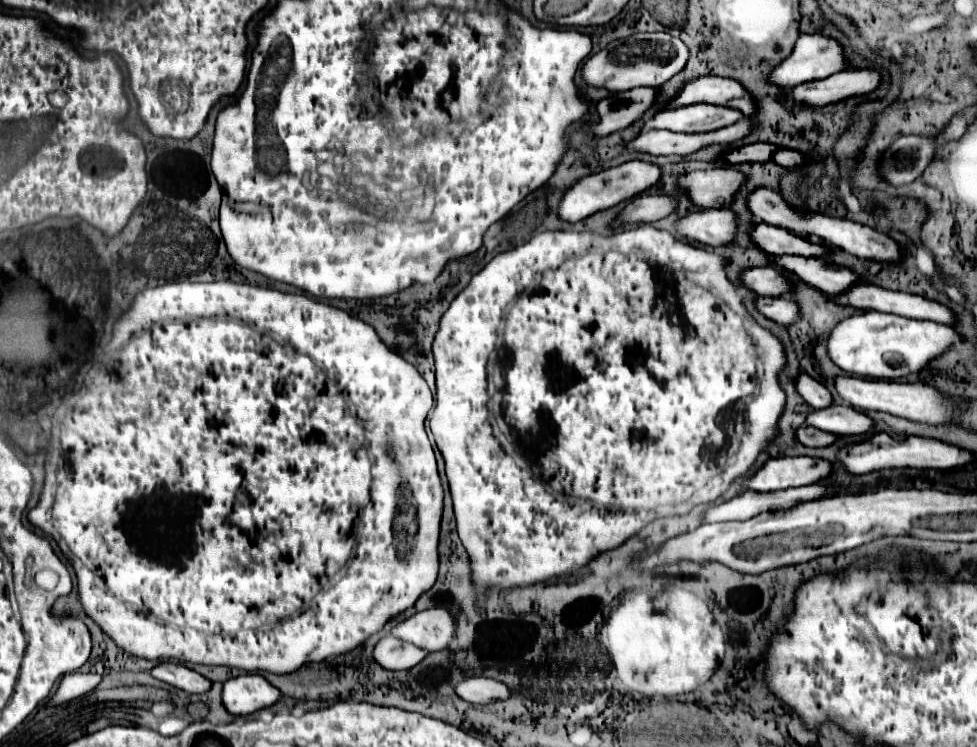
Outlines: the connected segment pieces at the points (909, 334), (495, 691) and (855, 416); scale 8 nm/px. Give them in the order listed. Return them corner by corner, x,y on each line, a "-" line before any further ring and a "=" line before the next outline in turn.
864,312
842,320
828,338
830,360
848,374
872,378
902,378
922,370
932,358
958,344
956,332
932,320
912,320
896,314
=
472,676
460,680
452,686
452,690
466,702
474,704
490,704
498,700
506,700
510,696
510,688
502,682
496,682
486,676
=
828,406
808,414
806,426
826,430
836,436
850,436
868,432
872,428
872,420
848,406

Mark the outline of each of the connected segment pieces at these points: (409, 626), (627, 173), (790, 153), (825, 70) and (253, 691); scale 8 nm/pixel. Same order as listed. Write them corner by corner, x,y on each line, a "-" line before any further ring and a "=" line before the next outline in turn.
442,608
416,612
392,628
392,636
410,642
426,652
442,650
454,634
454,620
=
632,160
632,162
624,162
616,168
610,168
610,170
602,170
598,174
590,174
590,176
584,176
580,180
576,180
570,188
564,190
560,202
558,202
558,208
556,208
556,216
564,222
580,222
600,210
606,210
606,208
612,208
624,200
630,200
638,194
642,194
644,190
652,188
660,178
660,168
654,166
654,164
646,164
646,162
640,162
640,160
=
778,148
772,154
772,160
780,166
798,166
804,162
804,156
796,150
788,150
788,148
=
802,34
796,44
794,44
794,50
792,54
782,60
778,66
774,66
768,74
766,74
766,80
774,86
780,86
780,88
788,88
788,86
796,86
800,82
806,82
806,80
818,80
818,78
826,78
830,74
836,74
840,70
846,70
846,62
842,58
842,48
838,46
836,40
830,40
826,36
820,36
820,34
=
244,674
224,682
222,704
234,716
252,714
272,706
280,698
280,690
258,674

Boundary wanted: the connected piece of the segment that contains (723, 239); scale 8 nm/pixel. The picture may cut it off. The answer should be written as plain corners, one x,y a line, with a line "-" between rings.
728,208
692,212
676,220
676,232
686,242
700,242
706,246
722,246
732,240
736,232
736,214

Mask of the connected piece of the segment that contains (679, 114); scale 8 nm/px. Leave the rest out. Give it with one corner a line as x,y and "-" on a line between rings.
692,104
680,110
664,110
654,114
648,122
644,122
644,130
670,130
682,134
702,134
726,128
738,122
742,114
738,110
728,110
724,106
704,106

